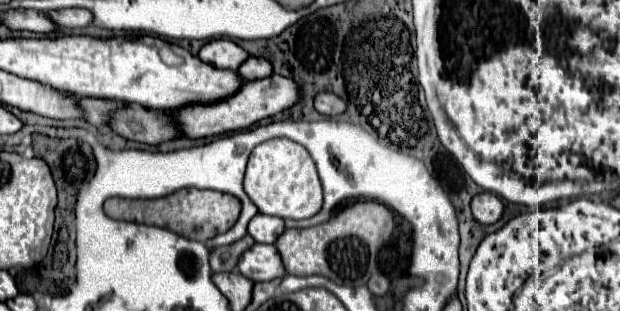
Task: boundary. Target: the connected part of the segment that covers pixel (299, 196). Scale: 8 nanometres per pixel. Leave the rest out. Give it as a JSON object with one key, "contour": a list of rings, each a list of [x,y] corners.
{"contour":[[[271,139],[253,149],[247,173],[245,193],[265,215],[281,219],[309,219],[323,207],[323,189],[317,175],[317,167],[307,149],[291,139]]]}

